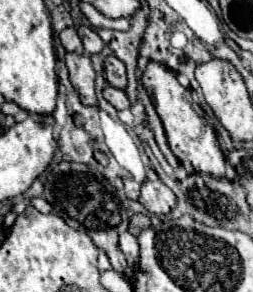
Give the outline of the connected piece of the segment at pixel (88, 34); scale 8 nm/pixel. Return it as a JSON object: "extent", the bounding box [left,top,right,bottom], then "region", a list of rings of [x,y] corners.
{"extent":[77,26,105,54],"region":[[[77,26],[77,34],[79,34],[79,38],[81,38],[87,54],[97,54],[105,46],[103,40],[89,26]]]}

